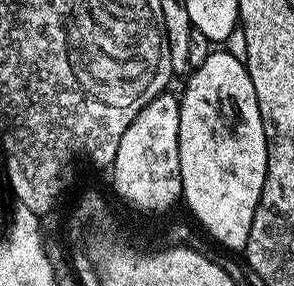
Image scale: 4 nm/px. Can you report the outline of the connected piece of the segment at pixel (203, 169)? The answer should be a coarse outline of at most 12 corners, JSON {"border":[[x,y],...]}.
{"border":[[213,49],[179,102],[181,199],[244,252],[267,137],[244,62]]}

